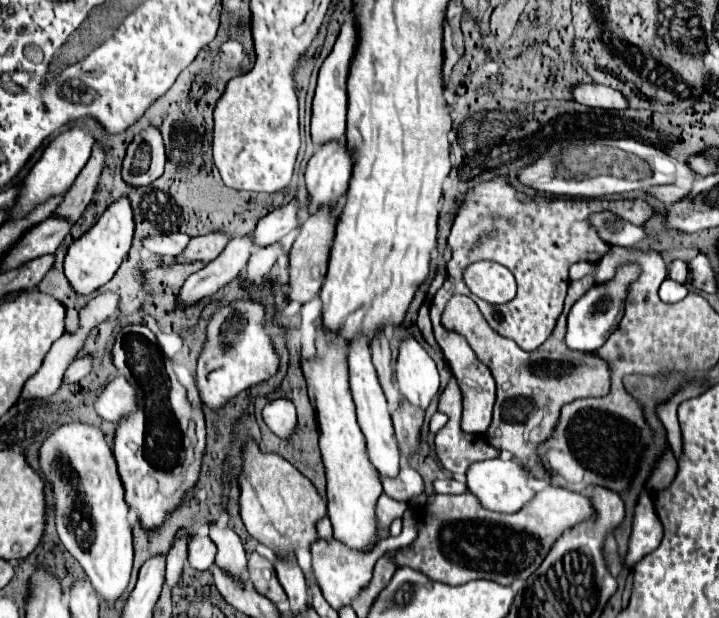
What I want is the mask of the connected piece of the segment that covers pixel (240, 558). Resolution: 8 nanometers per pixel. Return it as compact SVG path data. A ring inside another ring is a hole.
M216 522L208 524L210 538L218 546L216 554L216 566L222 568L228 576L234 576L234 580L242 582L242 572L246 568L246 552L242 548L240 536L232 528L220 528Z

